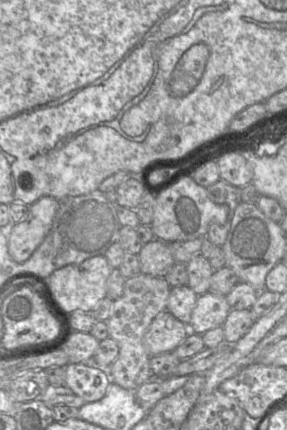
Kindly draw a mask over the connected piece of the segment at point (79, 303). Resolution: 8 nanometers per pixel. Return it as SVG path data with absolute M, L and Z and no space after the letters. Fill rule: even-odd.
M97 255L86 259L80 264L70 264L55 270L45 281L57 310L65 317L70 317L69 312L91 312L97 304L106 297L106 282L112 271L104 255Z

